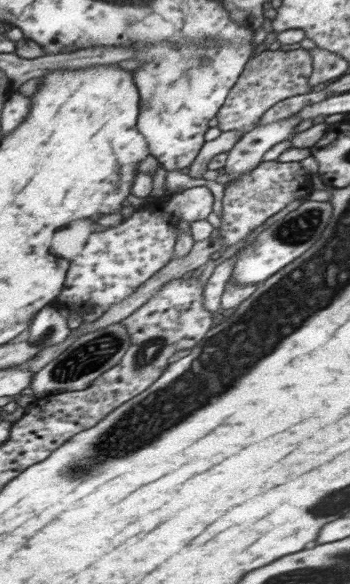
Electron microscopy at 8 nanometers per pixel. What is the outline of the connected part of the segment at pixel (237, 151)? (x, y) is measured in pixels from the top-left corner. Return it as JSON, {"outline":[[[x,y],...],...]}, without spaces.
{"outline":[[[291,116],[266,125],[258,125],[244,133],[227,153],[225,164],[228,185],[238,182],[242,176],[252,172],[262,162],[264,154],[275,144],[290,139],[300,124],[300,117]]]}

